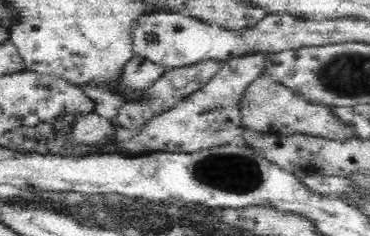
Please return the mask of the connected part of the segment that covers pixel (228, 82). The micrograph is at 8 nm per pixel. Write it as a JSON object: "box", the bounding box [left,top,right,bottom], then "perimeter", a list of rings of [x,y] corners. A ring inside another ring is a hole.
{"box":[115,54,267,156],"perimeter":[[[253,54],[222,62],[222,68],[199,91],[192,93],[169,111],[151,117],[130,139],[115,144],[116,153],[126,156],[153,152],[193,153],[211,146],[234,143],[246,127],[242,124],[239,103],[247,86],[263,72],[267,54]]]}

